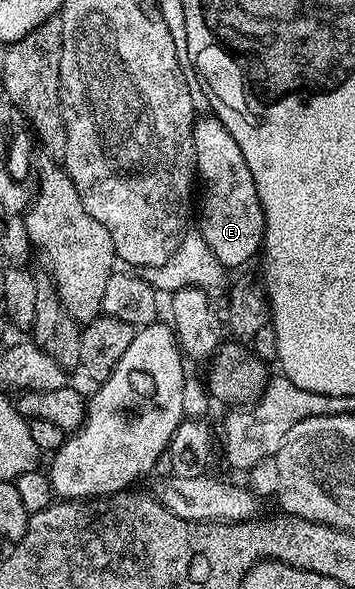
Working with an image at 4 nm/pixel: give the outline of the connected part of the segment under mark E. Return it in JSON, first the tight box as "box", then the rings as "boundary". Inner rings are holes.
{"box":[194,115,264,271],"boundary":[[[215,115],[201,116],[194,127],[194,155],[199,188],[204,188],[204,206],[200,209],[198,232],[206,239],[206,247],[214,251],[218,263],[232,271],[261,252],[264,244],[264,212],[254,187],[254,175],[246,167],[242,147],[234,143],[234,135]]]}

